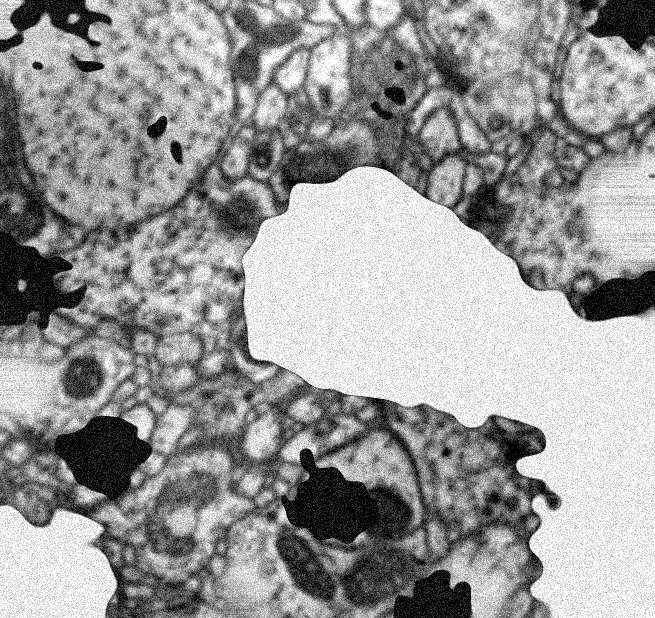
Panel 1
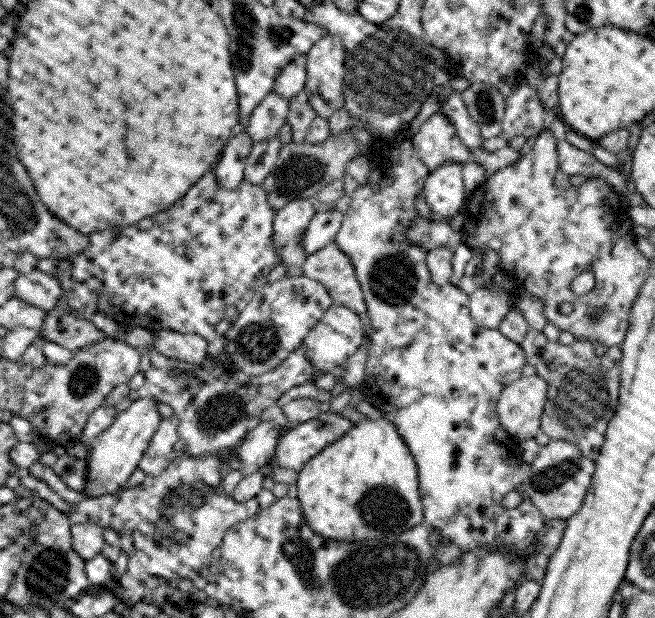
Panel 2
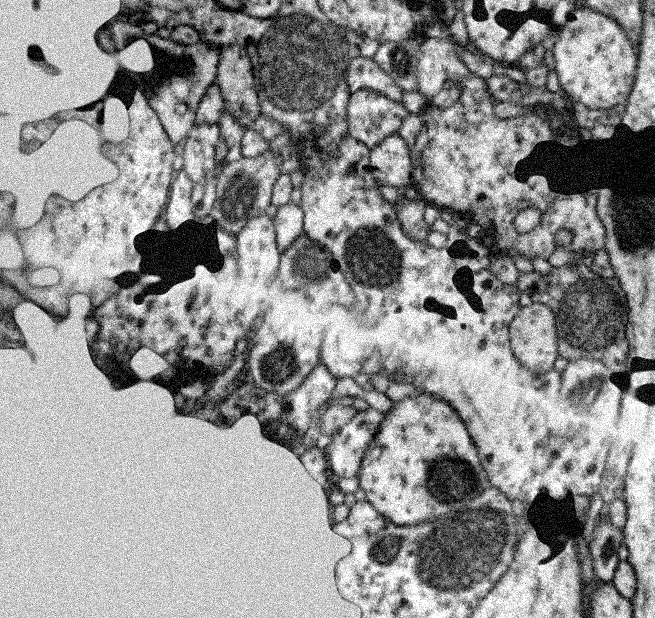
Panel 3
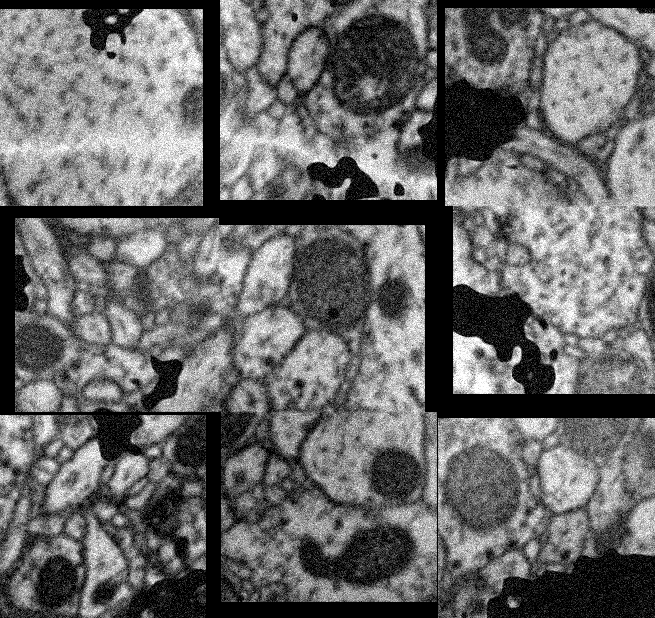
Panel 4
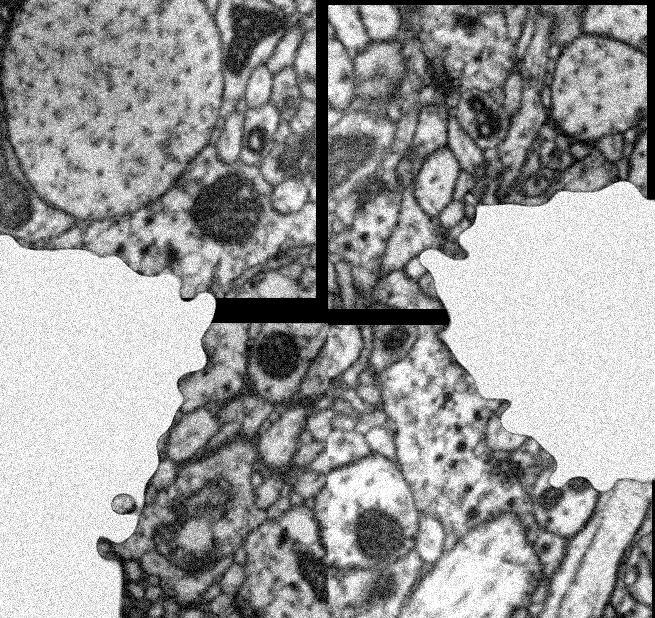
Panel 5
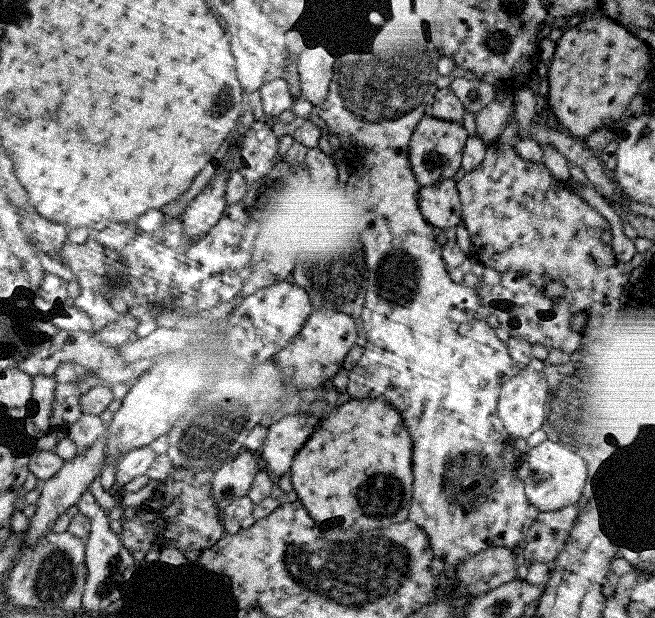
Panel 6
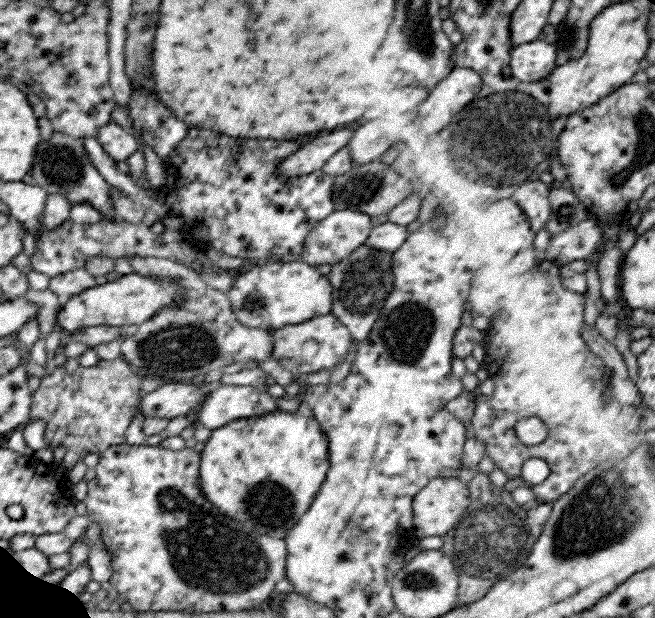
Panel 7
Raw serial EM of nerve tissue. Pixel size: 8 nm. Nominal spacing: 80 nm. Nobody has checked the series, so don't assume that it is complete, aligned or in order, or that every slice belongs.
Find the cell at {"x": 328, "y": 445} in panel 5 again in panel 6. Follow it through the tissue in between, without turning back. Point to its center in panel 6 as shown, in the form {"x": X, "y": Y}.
{"x": 284, "y": 438}

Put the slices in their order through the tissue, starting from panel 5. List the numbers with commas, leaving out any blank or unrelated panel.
5, 1, 2, 3, 7, 6, 4

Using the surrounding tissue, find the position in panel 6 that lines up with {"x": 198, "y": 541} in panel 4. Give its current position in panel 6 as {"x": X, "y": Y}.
{"x": 200, "y": 538}

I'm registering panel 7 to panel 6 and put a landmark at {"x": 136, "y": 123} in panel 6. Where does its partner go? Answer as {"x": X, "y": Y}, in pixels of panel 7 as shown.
{"x": 281, "y": 55}

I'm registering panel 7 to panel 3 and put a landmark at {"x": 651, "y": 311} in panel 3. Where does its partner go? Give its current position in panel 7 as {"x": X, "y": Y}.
{"x": 531, "y": 585}

